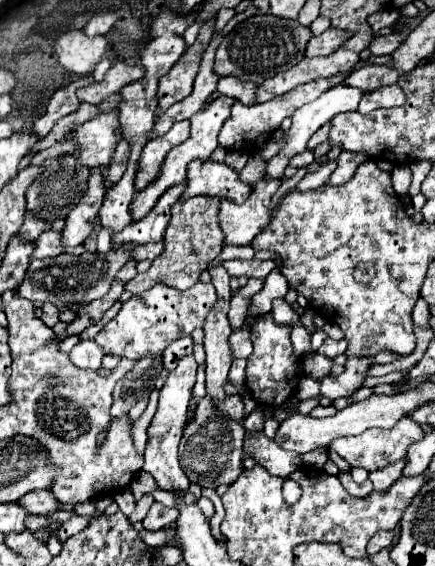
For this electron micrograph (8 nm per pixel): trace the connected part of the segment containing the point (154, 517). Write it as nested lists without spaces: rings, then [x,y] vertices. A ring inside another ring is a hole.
[[[155,502],[155,504],[149,508],[149,512],[147,512],[145,520],[143,520],[143,526],[145,526],[147,530],[161,530],[163,526],[173,524],[173,522],[177,520],[177,516],[179,516],[177,512],[179,512],[177,508],[167,508],[167,506]]]

